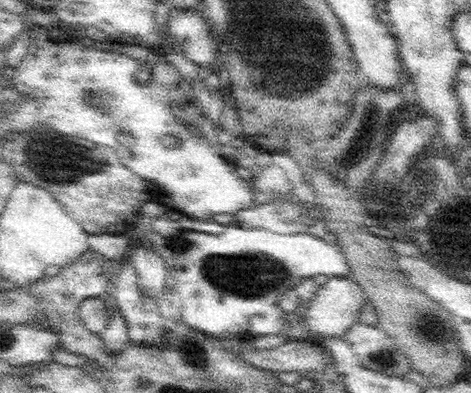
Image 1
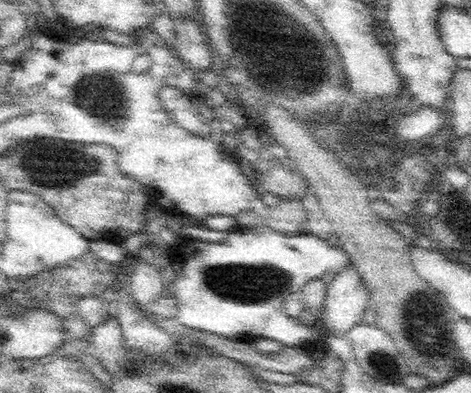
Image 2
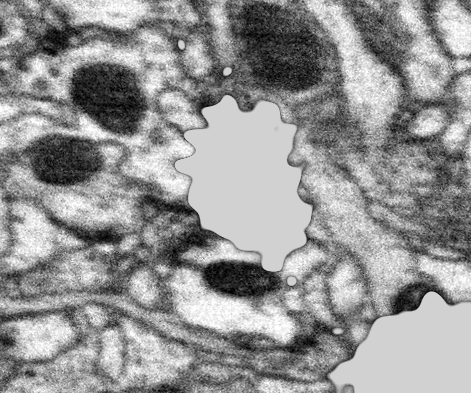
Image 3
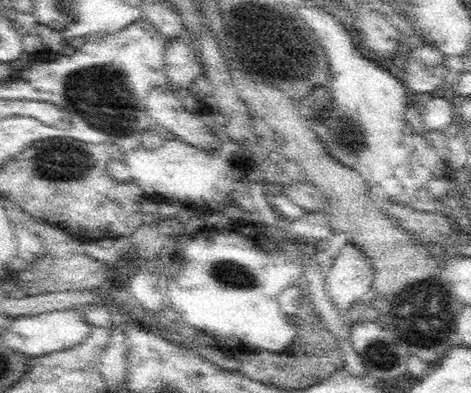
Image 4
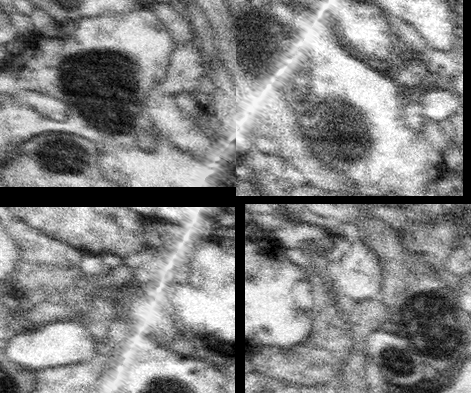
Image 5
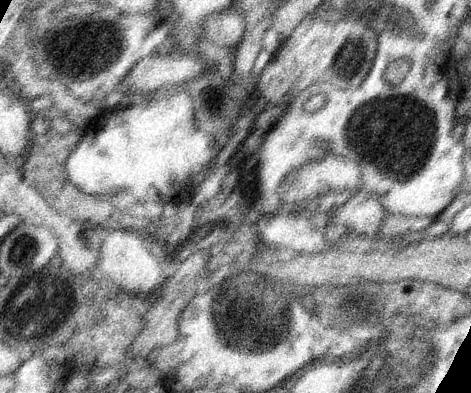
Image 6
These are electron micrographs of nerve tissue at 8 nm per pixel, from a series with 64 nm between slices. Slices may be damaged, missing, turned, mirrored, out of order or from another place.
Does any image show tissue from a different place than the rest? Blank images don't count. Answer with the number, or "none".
none

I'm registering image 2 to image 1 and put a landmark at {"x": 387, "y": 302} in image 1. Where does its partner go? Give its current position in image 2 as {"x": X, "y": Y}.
{"x": 388, "y": 300}

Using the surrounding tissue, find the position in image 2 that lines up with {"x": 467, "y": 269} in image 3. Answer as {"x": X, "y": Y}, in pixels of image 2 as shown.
{"x": 468, "y": 270}

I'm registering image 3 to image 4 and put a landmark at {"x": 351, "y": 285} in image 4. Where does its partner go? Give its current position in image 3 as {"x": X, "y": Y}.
{"x": 350, "y": 286}

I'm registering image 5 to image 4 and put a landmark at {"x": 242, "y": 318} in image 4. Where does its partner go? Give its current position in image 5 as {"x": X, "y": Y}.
{"x": 256, "y": 315}

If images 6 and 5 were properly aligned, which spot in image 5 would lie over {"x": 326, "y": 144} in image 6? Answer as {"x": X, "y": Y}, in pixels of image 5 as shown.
{"x": 147, "y": 142}

